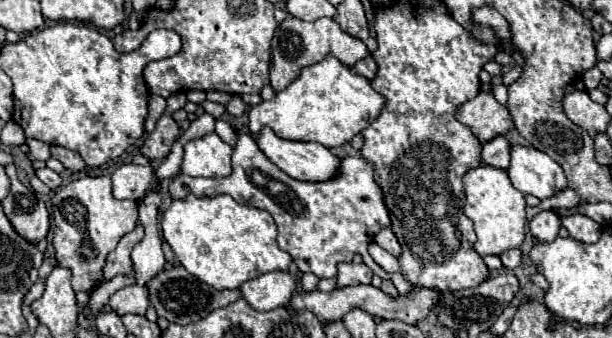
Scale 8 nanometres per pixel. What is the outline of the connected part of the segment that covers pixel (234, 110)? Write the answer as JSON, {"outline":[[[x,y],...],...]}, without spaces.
{"outline":[[[233,95],[231,101],[227,103],[227,113],[233,117],[241,117],[243,113],[247,113],[247,109],[249,109],[249,105],[239,95]]]}

